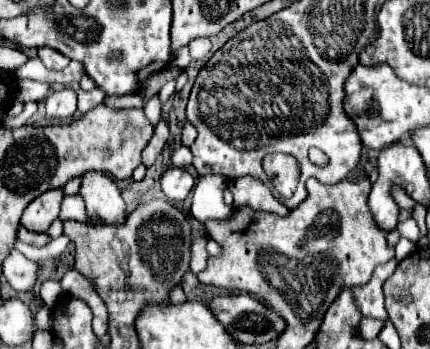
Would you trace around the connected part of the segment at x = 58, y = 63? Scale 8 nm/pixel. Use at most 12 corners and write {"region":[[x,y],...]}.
{"region":[[39,48],[39,58],[49,70],[63,70],[69,64],[61,52]]}

